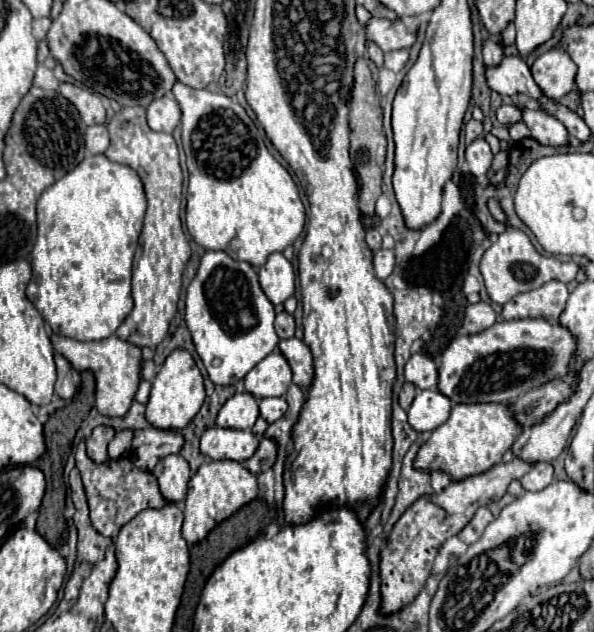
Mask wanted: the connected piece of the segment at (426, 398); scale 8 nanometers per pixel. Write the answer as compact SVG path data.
M420 390L408 410L408 424L416 432L434 430L450 416L450 398L438 390Z

